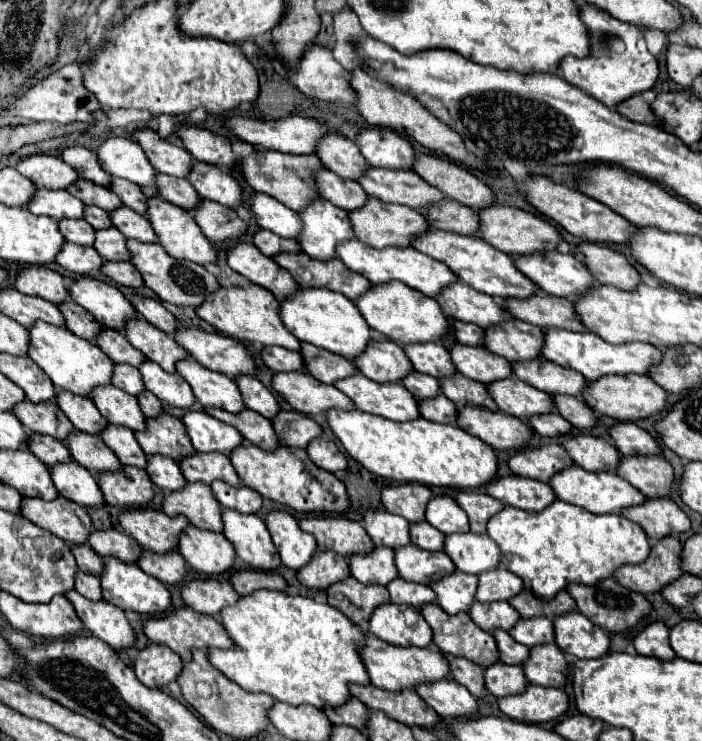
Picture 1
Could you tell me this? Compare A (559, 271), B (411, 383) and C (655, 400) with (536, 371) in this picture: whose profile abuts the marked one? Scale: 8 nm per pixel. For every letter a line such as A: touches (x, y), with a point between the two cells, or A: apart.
A: apart
B: apart
C: touches (582, 388)

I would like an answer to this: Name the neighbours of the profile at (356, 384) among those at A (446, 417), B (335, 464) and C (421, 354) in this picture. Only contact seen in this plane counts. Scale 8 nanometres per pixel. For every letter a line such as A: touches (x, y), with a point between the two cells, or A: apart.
A: touches (417, 408)
B: apart
C: apart

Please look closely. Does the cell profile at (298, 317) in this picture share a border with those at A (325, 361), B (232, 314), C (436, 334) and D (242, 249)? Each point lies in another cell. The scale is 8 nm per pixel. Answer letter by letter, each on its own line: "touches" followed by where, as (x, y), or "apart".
A: touches (325, 349)
B: touches (284, 324)
C: touches (360, 314)
D: touches (290, 294)

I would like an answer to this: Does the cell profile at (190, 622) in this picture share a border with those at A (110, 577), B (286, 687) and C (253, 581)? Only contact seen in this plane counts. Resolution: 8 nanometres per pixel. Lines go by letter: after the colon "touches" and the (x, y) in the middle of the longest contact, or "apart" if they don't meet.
A: touches (158, 614)
B: touches (227, 636)
C: apart

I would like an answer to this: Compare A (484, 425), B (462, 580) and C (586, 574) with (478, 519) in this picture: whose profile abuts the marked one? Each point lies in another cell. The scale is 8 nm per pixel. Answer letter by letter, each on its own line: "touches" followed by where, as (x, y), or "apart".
A: apart
B: apart
C: touches (491, 517)

